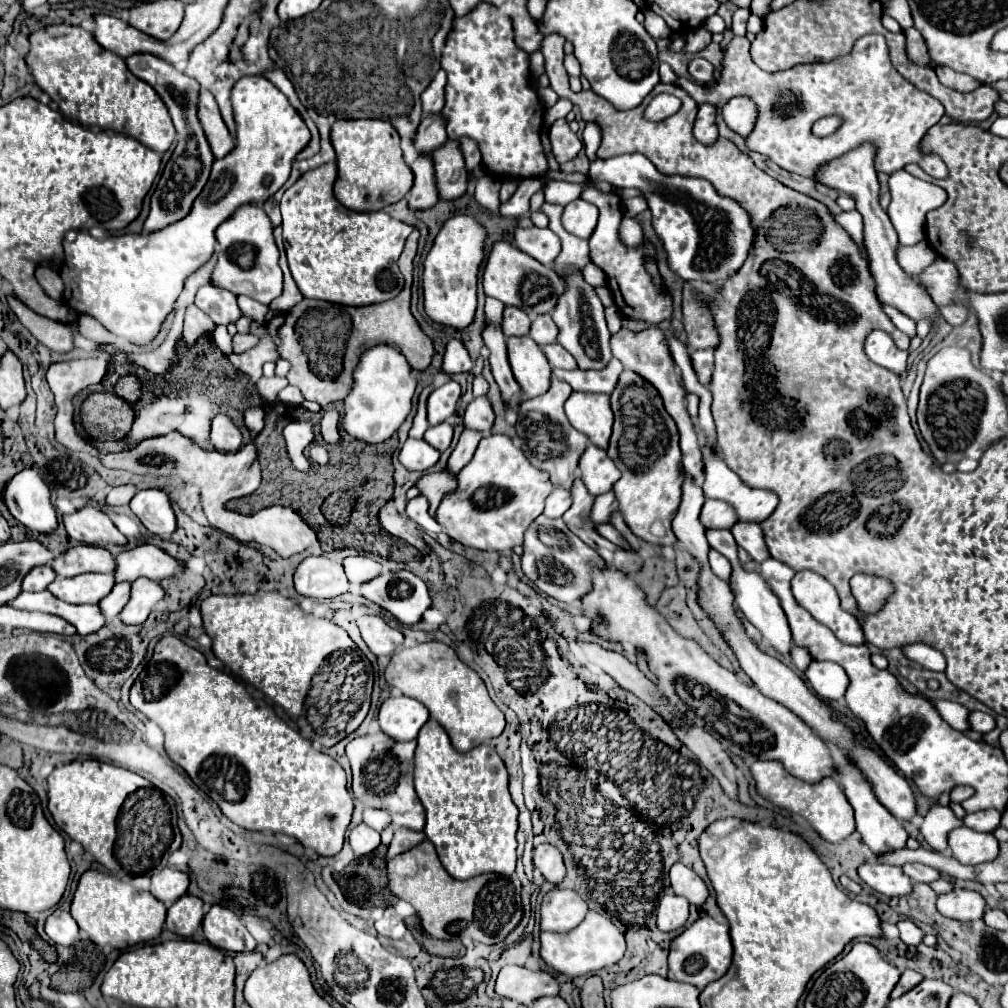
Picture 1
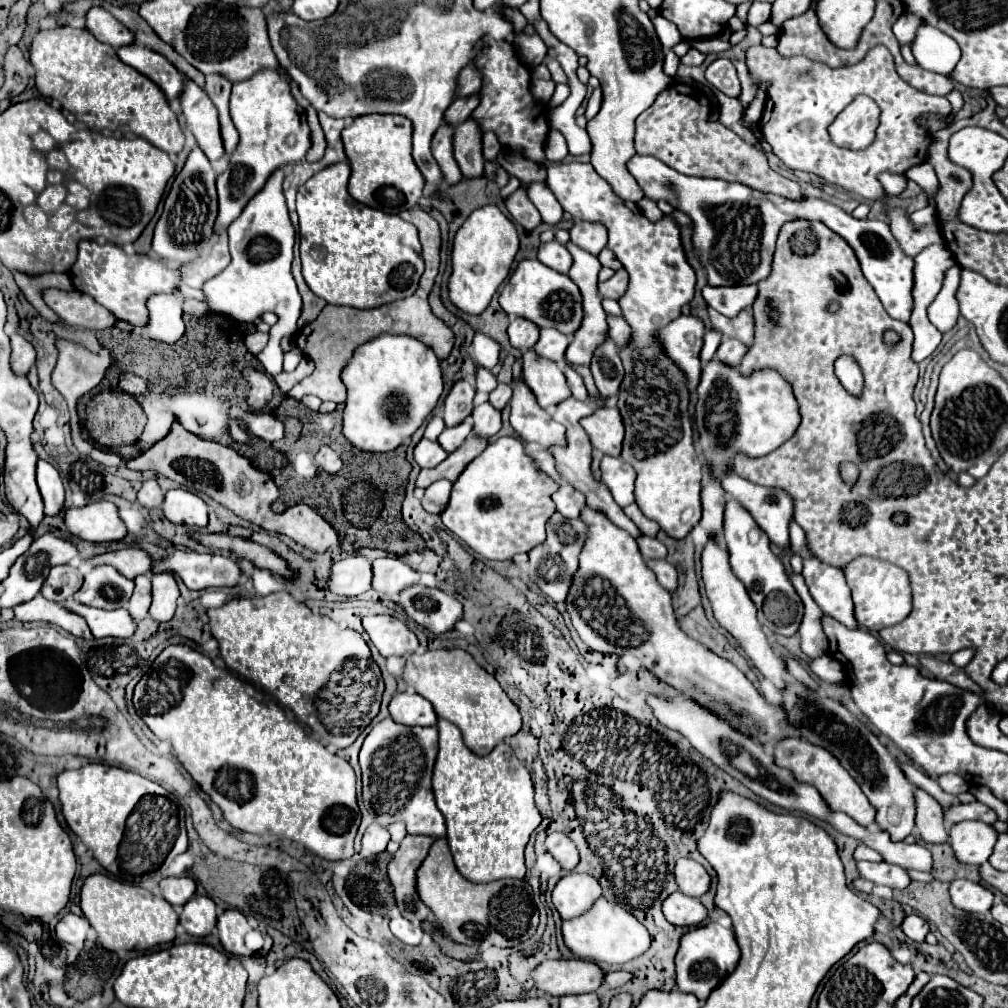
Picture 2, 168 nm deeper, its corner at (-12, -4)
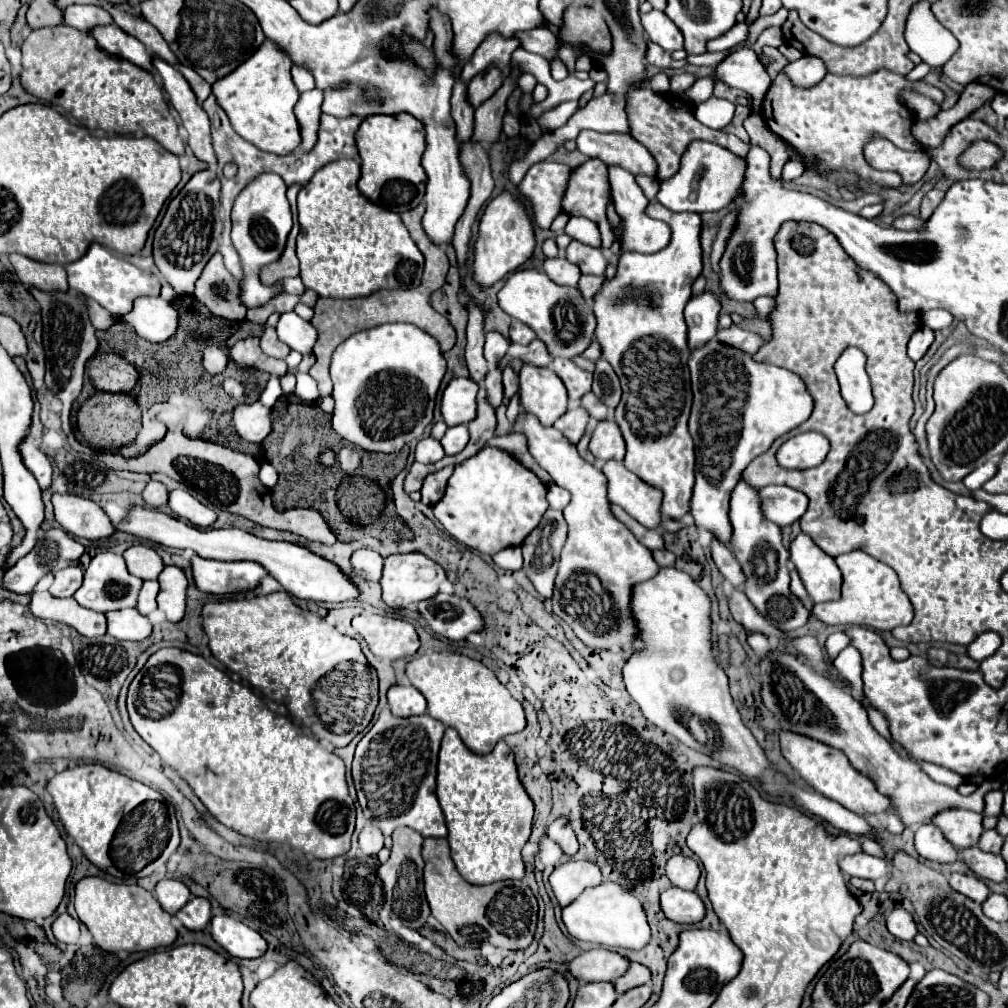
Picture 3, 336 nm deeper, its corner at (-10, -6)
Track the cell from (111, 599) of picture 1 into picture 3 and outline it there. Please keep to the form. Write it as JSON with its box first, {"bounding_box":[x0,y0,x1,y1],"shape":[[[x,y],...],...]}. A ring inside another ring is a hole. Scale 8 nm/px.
{"bounding_box":[135,580,159,614],"shape":[[[145,580],[145,582],[143,582],[143,588],[141,588],[141,592],[139,592],[139,598],[137,598],[137,606],[135,606],[135,608],[137,608],[141,614],[153,612],[153,610],[157,608],[157,604],[155,604],[157,592],[159,592],[157,580],[155,580],[155,582]]]}

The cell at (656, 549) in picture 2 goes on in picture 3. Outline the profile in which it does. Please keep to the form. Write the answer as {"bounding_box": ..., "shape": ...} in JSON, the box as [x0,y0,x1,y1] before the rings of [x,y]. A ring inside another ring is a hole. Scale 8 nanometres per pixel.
{"bounding_box":[651,550,675,566],"shape":[[[653,550],[651,554],[659,566],[673,566],[675,564],[675,556],[669,550]]]}

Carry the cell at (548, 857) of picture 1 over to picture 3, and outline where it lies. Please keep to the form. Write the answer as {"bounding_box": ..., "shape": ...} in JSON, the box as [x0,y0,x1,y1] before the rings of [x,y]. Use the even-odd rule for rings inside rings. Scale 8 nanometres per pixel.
{"bounding_box":[547,818,579,856],"shape":[[[557,818],[555,822],[551,822],[551,826],[547,828],[547,836],[553,842],[557,842],[561,846],[563,854],[567,854],[567,856],[573,856],[577,852],[577,848],[579,848],[575,832],[567,824],[567,820],[563,820],[563,818]]]}

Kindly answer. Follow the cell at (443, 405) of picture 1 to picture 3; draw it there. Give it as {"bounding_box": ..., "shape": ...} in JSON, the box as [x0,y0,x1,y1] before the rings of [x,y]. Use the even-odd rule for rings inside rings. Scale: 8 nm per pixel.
{"bounding_box":[441,378,479,426],"shape":[[[453,378],[443,392],[441,414],[447,426],[467,424],[475,418],[479,386],[471,378]]]}

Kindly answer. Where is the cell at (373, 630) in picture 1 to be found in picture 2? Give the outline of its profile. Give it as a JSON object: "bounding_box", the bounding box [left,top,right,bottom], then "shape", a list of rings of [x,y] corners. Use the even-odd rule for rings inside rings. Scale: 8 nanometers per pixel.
{"bounding_box":[363,616,419,656],"shape":[[[365,616],[363,628],[381,656],[403,656],[419,648],[417,636],[393,616]]]}

